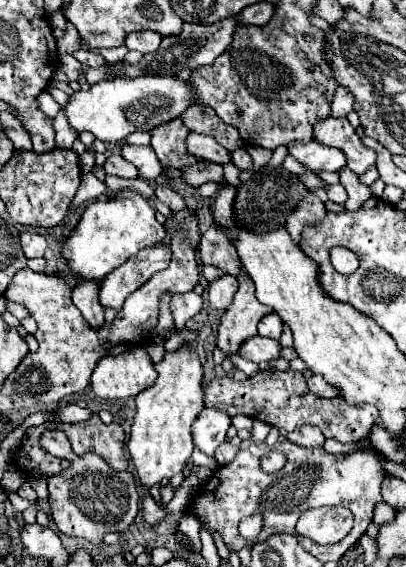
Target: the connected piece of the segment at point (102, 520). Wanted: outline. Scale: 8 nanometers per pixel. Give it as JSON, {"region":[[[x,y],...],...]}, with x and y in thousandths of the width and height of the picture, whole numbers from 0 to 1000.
{"region":[[[236,799],[177,806],[158,834],[118,845],[118,891],[123,912],[138,929],[163,944],[207,947],[241,961],[266,937],[310,937],[340,905],[340,855],[320,831],[281,831]]]}

